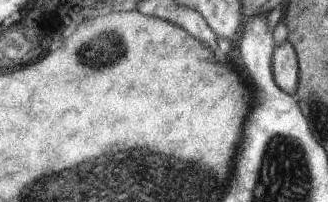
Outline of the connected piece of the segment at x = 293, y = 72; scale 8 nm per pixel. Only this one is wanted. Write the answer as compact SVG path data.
M288 39L282 45L274 48L274 80L288 94L295 95L297 92L298 66L298 54L294 45Z

